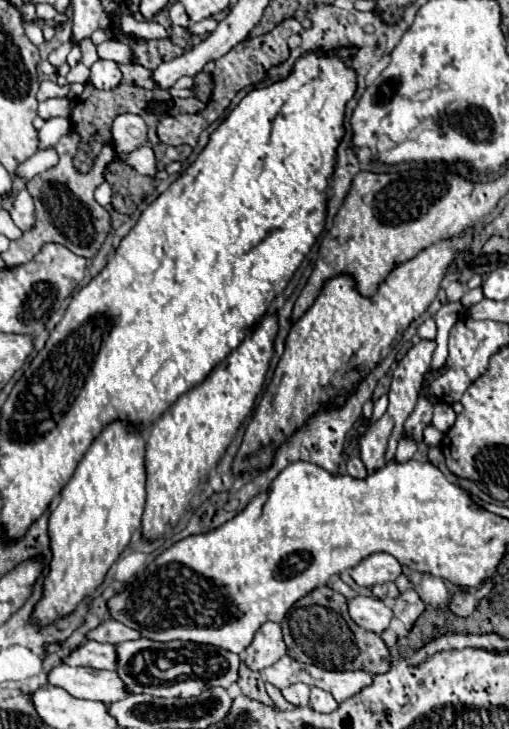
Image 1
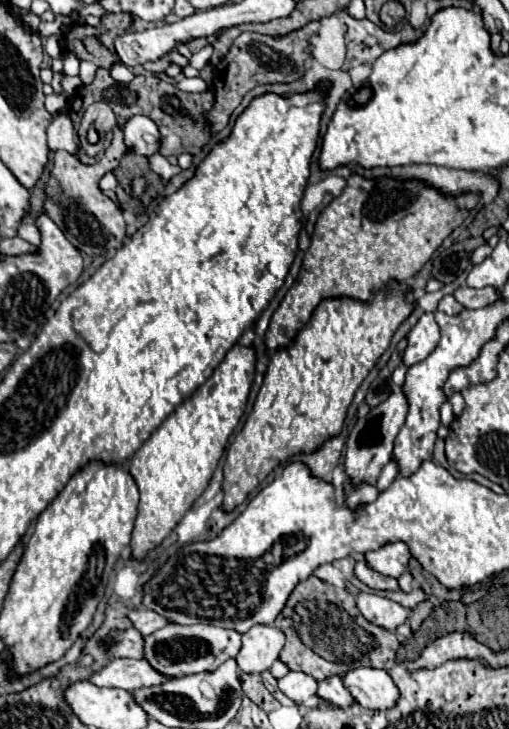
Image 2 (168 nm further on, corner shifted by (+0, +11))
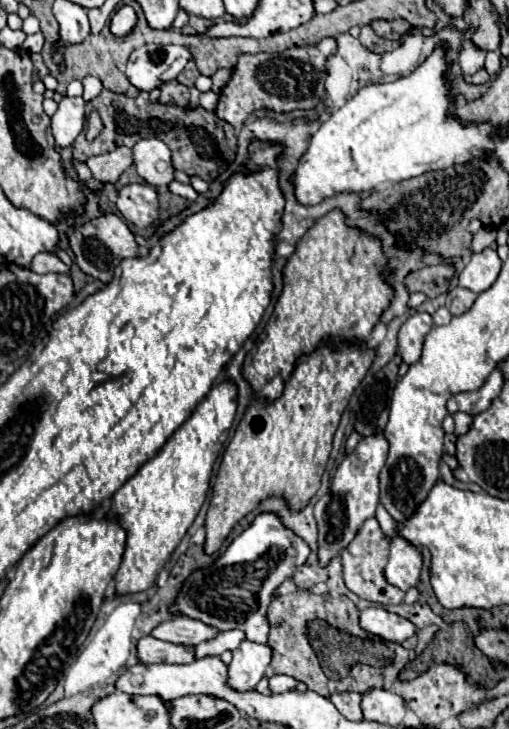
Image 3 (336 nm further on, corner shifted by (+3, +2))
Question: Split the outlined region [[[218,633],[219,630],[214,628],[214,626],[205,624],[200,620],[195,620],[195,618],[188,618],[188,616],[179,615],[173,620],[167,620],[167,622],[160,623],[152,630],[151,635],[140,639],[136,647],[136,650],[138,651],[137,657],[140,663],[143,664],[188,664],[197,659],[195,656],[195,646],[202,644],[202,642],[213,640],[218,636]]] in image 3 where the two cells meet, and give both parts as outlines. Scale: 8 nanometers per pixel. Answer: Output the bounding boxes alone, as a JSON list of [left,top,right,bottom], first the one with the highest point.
[[151,615,219,647],[136,635,197,664]]

